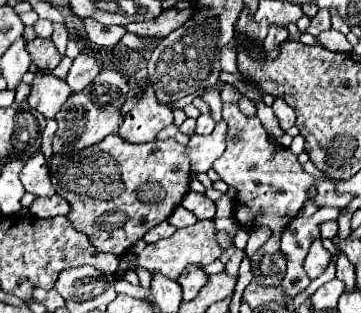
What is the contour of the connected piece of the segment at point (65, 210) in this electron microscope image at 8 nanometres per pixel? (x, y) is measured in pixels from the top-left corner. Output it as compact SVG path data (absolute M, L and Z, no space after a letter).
M51 196L51 198L35 198L31 208L31 216L35 218L53 218L53 216L67 216L69 214L69 204L61 196Z

